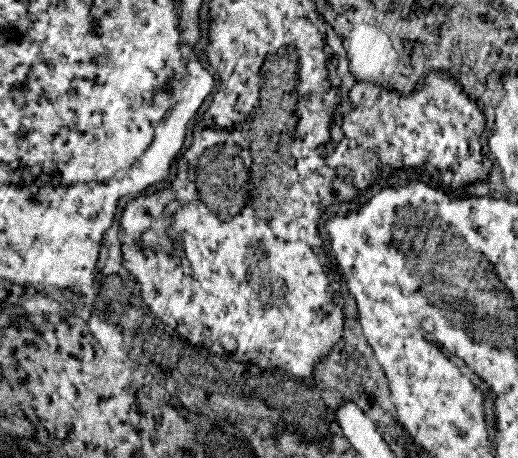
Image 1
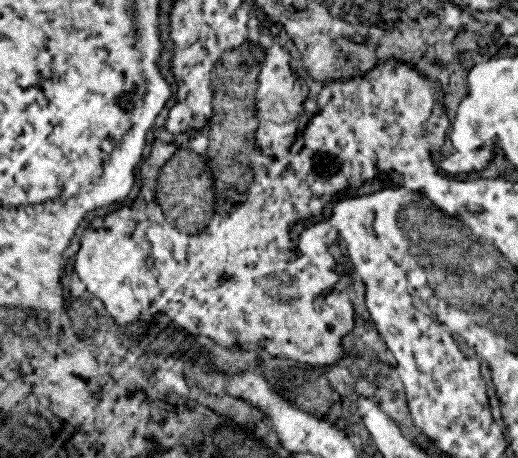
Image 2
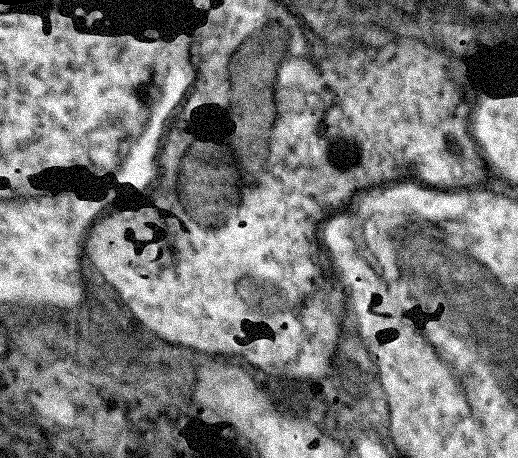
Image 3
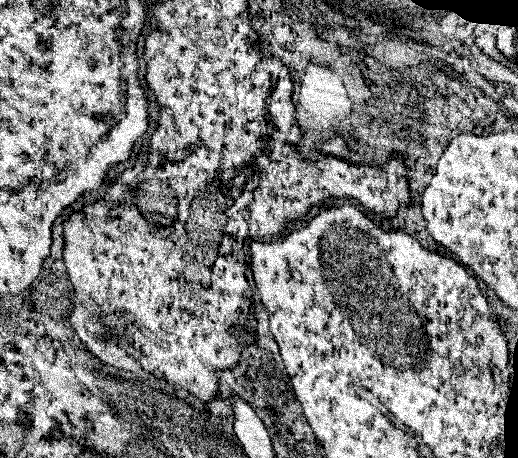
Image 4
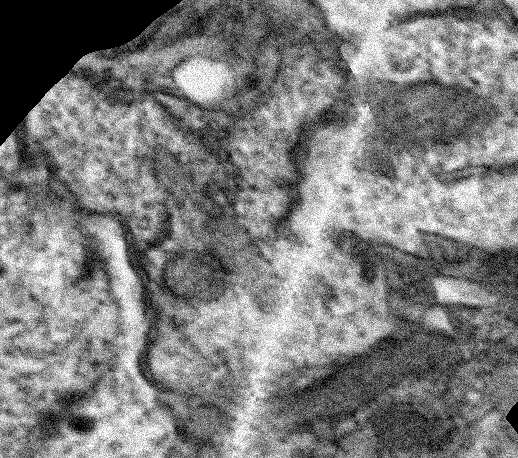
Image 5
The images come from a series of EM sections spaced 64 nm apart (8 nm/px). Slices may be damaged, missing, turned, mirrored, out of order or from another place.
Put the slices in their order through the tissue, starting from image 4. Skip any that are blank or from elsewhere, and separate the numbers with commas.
4, 5, 1, 2, 3

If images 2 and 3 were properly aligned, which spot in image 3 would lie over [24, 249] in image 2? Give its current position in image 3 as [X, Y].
[42, 239]

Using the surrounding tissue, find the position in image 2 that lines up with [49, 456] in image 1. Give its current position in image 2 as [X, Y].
[61, 456]

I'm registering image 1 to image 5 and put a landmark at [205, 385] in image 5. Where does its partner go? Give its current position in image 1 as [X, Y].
[148, 261]

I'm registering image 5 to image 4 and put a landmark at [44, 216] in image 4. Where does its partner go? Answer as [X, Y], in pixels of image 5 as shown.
[131, 375]

